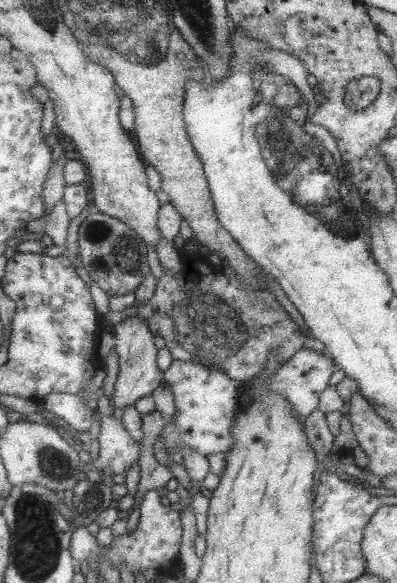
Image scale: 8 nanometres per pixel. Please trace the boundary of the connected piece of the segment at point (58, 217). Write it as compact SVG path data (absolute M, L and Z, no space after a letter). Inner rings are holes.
M60 200L55 206L54 211L50 215L44 215L36 220L28 220L26 230L31 232L43 232L53 241L53 246L65 244L68 238L68 226L70 226L70 215L68 214L68 206L64 200Z

